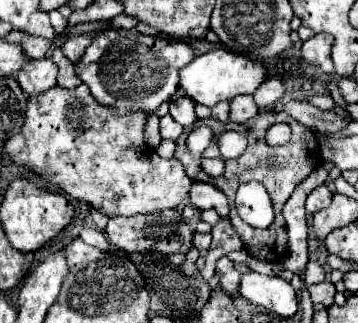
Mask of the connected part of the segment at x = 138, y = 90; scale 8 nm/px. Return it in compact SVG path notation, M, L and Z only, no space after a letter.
M106 28L98 32L84 56L74 64L76 76L90 88L98 104L118 110L118 114L146 112L152 114L158 106L172 98L178 88L178 70L192 62L194 50L184 40L140 34L136 28L118 30Z

